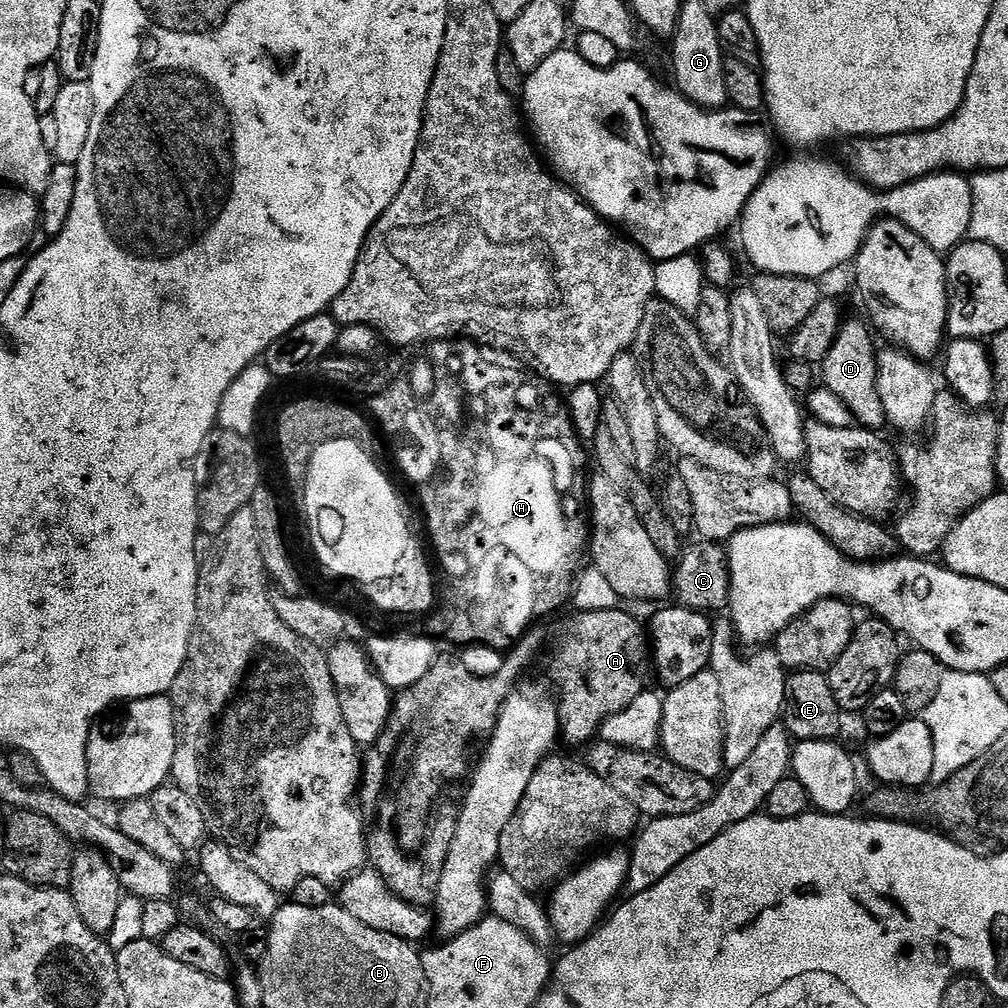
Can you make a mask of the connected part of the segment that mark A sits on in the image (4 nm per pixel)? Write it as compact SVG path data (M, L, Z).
M617 606L610 610L598 610L597 612L582 612L573 615L573 620L569 622L568 629L564 632L564 637L560 640L560 645L556 648L556 660L560 663L560 692L558 688L558 707L560 710L560 733L563 743L564 740L568 744L587 745L589 742L597 739L600 727L606 722L606 718L610 718L614 714L618 714L622 710L626 710L626 706L630 706L630 702L634 702L634 698L638 698L638 694L642 694L646 690L644 679L647 678L648 672L650 676L650 640L646 635L646 628L639 624L634 617L628 612L623 612L623 607Z

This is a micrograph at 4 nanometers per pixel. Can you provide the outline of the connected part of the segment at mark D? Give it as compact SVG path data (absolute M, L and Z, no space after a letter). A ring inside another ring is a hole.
M845 319L841 323L833 345L830 346L829 353L822 363L824 369L822 384L834 394L838 394L838 398L842 398L843 404L848 407L853 421L859 427L880 430L885 427L886 421L876 381L878 347L876 348L872 342L873 329L863 319L861 320Z

